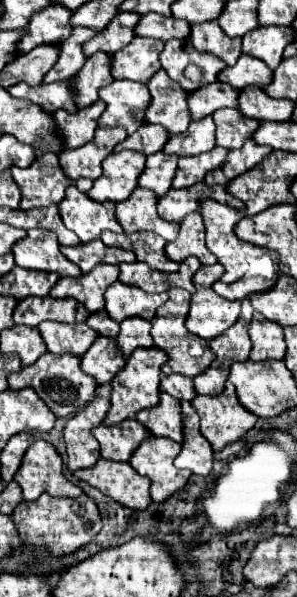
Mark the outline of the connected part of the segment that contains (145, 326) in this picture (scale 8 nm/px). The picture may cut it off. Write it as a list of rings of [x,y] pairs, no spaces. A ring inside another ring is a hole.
[[[126,319],[124,323],[120,323],[120,335],[116,341],[124,357],[130,357],[130,353],[138,347],[154,347],[150,329],[152,323],[144,319]]]

